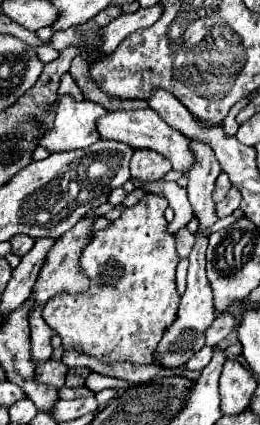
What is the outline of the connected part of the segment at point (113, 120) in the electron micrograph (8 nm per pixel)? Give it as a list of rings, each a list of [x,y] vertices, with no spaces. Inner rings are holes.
[[[135,109],[135,111],[113,111],[107,117],[101,117],[99,123],[99,135],[101,139],[113,139],[121,141],[133,149],[153,149],[161,155],[165,155],[175,171],[187,173],[195,165],[195,155],[189,149],[189,139],[183,137],[177,129],[169,127],[153,109]]]

